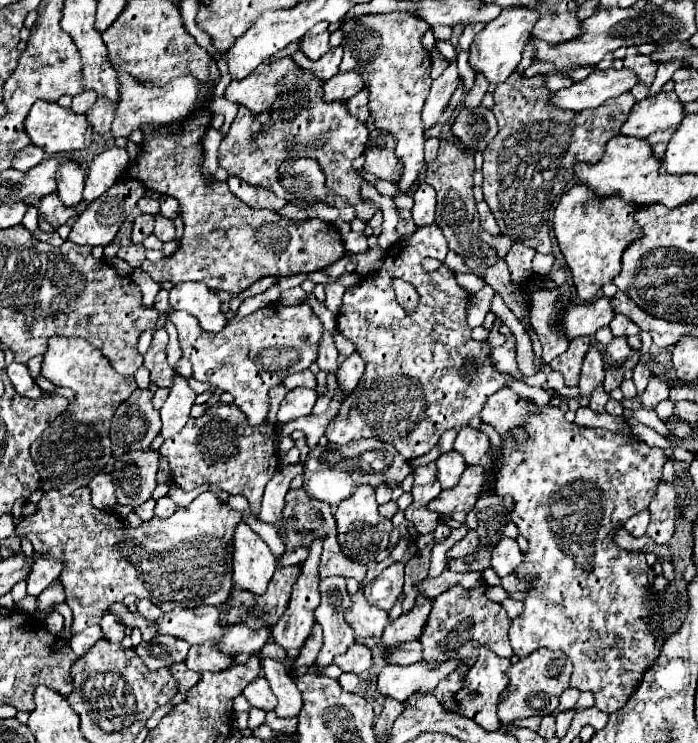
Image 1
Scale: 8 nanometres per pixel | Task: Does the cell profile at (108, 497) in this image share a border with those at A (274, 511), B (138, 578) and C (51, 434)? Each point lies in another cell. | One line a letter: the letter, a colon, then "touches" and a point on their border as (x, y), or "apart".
A: apart
B: touches (91, 502)
C: touches (93, 476)

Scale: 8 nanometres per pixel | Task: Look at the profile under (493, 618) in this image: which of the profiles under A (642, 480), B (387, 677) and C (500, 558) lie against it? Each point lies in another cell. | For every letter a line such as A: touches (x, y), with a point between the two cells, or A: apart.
A: touches (509, 638)
B: touches (450, 673)
C: apart

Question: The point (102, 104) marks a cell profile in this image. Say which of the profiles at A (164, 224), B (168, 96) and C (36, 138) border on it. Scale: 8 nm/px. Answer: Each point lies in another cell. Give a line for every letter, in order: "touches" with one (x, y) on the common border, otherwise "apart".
A: apart
B: touches (113, 119)
C: touches (89, 123)

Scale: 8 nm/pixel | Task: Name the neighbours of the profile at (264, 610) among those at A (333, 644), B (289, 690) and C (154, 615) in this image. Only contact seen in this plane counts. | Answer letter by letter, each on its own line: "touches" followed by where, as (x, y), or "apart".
A: apart
B: apart
C: touches (219, 616)

